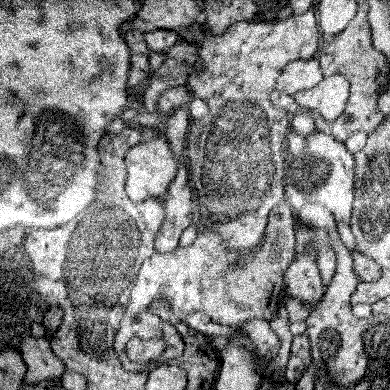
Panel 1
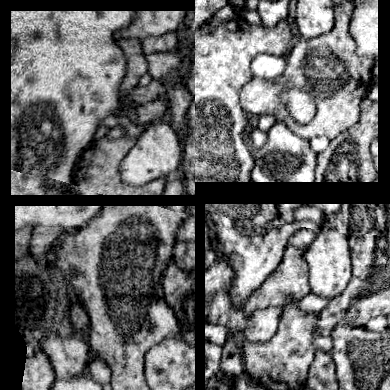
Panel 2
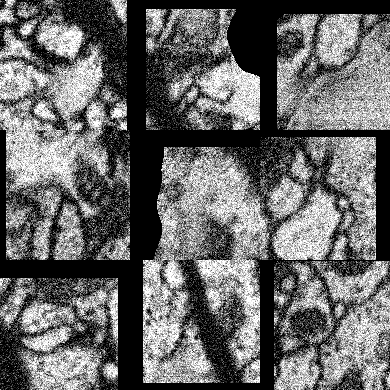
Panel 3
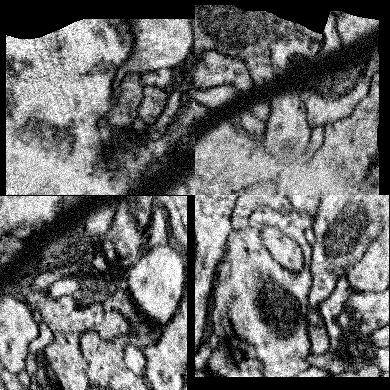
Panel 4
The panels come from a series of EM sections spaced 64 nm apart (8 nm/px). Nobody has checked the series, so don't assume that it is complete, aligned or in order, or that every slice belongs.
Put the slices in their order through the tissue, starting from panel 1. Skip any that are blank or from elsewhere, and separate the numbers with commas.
1, 2, 3, 4

